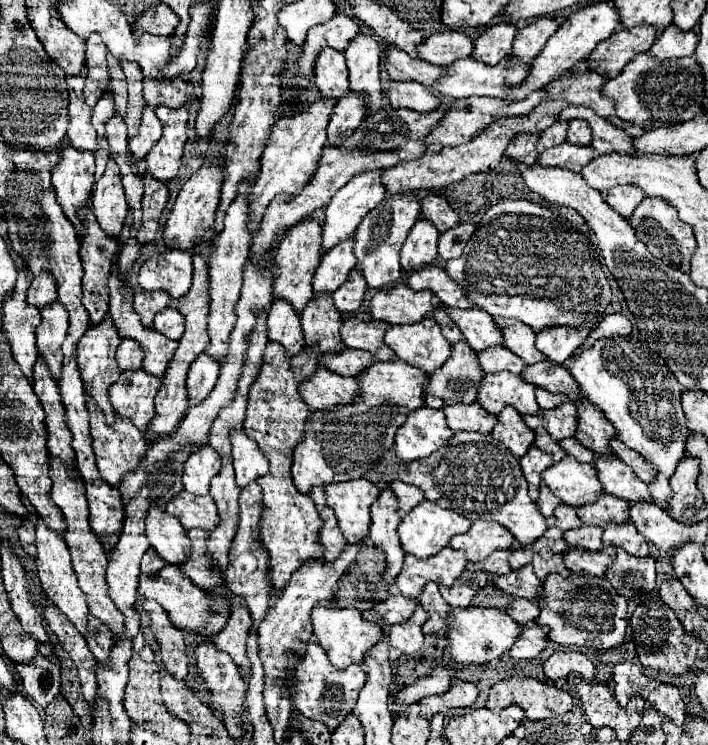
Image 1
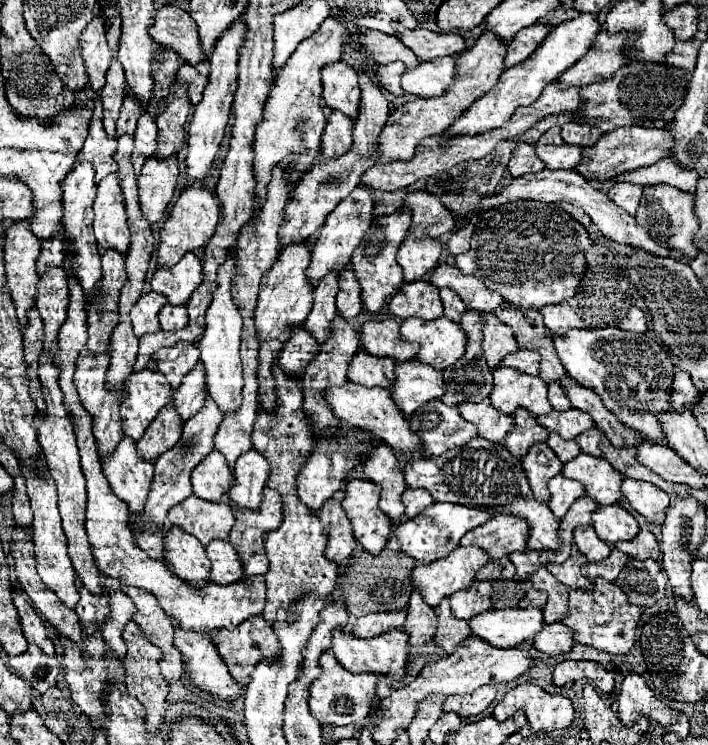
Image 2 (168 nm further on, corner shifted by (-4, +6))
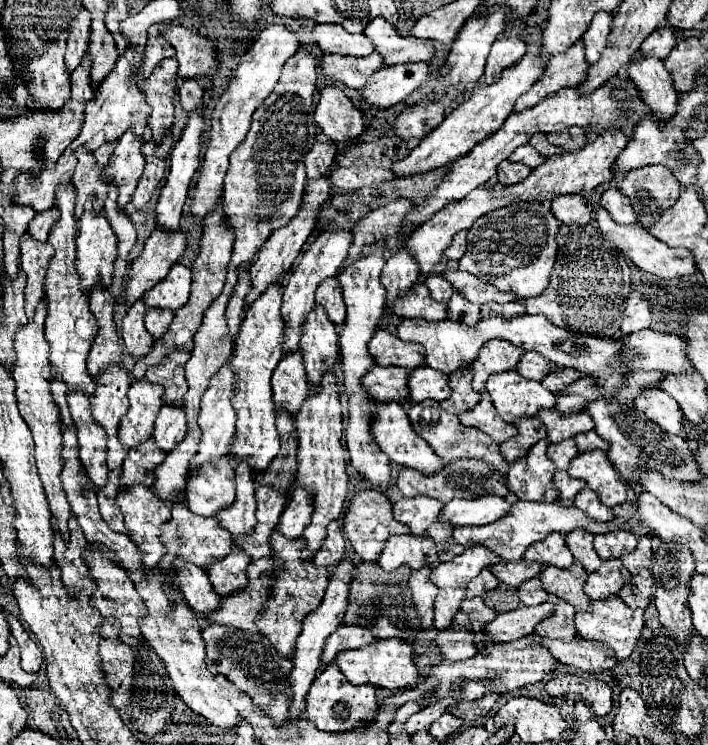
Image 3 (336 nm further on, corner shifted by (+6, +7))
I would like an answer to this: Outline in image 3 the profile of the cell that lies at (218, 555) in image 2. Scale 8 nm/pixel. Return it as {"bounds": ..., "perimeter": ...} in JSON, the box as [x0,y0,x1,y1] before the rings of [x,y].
{"bounds":[207,549,251,597],"perimeter":[[[233,549],[225,561],[219,561],[217,565],[209,565],[207,573],[211,579],[213,589],[221,597],[229,597],[241,589],[247,587],[247,565],[251,563],[251,557],[243,553],[241,549]]]}

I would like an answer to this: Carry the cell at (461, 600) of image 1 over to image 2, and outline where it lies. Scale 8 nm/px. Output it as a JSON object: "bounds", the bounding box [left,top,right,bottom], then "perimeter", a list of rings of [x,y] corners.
{"bounds":[449,580,491,620],"perimeter":[[[473,580],[473,584],[465,590],[459,590],[449,596],[451,610],[455,616],[469,620],[471,616],[479,614],[481,610],[491,608],[491,582]]]}

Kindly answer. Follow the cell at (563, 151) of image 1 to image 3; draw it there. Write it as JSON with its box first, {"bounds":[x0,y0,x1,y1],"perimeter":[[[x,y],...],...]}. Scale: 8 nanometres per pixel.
{"bounds":[509,145,545,165],"perimeter":[[[521,145],[517,147],[511,155],[509,155],[509,161],[515,161],[515,163],[525,163],[525,165],[541,165],[545,161],[545,157],[541,157],[531,145]]]}

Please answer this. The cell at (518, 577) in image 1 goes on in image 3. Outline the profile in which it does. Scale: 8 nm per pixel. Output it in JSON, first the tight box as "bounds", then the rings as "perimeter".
{"bounds":[535,597,577,641],"perimeter":[[[553,597],[553,603],[555,603],[555,615],[549,617],[549,621],[541,621],[541,625],[537,625],[535,633],[541,637],[549,637],[549,639],[573,641],[573,637],[577,635],[573,617],[577,611],[573,609],[573,605],[559,601],[557,597]]]}

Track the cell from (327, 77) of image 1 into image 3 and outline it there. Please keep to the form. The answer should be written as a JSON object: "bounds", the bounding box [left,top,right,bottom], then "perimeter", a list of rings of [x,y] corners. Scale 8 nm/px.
{"bounds":[315,87,367,145],"perimeter":[[[325,87],[315,109],[315,123],[337,145],[357,139],[367,123],[363,113],[351,103],[339,87]]]}

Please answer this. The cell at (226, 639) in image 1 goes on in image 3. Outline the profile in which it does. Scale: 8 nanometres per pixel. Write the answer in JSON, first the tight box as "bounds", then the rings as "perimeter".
{"bounds":[201,625,293,727],"perimeter":[[[207,625],[201,631],[207,649],[207,669],[217,675],[225,675],[239,691],[247,693],[253,705],[273,719],[277,727],[291,721],[289,705],[293,701],[293,693],[289,691],[289,671],[293,669],[293,661],[281,657],[267,637],[261,633],[245,633],[241,629],[233,629],[229,625]]]}

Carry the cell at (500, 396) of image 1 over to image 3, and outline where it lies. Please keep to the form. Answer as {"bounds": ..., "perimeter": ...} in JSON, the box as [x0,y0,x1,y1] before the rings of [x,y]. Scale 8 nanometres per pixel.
{"bounds":[485,371,557,423],"perimeter":[[[517,371],[495,373],[489,377],[485,391],[507,423],[515,423],[521,417],[535,417],[541,409],[553,409],[557,401],[539,381],[525,379]]]}

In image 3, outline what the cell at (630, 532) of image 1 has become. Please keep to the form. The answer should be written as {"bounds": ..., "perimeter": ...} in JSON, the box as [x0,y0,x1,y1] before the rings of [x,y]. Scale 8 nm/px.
{"bounds":[621,537,653,575],"perimeter":[[[639,537],[639,545],[633,553],[627,553],[625,557],[621,557],[623,565],[631,571],[631,575],[637,575],[643,567],[649,567],[653,559],[653,551],[651,551],[651,539],[649,537]]]}

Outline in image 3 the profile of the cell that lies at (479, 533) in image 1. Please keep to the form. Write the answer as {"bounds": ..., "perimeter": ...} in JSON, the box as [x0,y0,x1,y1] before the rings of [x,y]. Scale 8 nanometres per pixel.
{"bounds":[453,501,633,561],"perimeter":[[[515,501],[513,503],[513,513],[509,513],[509,517],[503,517],[501,521],[495,521],[493,525],[485,525],[485,527],[455,527],[453,537],[457,543],[471,547],[471,545],[483,545],[491,551],[495,551],[501,559],[505,561],[517,561],[523,557],[523,553],[527,551],[529,545],[543,541],[549,533],[557,531],[557,533],[571,533],[575,529],[583,529],[591,535],[603,535],[603,533],[613,533],[613,531],[631,531],[633,529],[621,521],[621,519],[613,519],[609,523],[599,523],[593,521],[591,517],[587,517],[581,509],[577,507],[563,507],[559,503],[525,503],[525,501]]]}

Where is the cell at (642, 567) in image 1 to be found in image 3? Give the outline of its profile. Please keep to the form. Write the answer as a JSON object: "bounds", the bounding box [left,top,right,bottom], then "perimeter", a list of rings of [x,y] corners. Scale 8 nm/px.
{"bounds":[621,569,653,609],"perimeter":[[[641,569],[641,573],[633,577],[629,585],[625,585],[625,589],[621,589],[621,599],[625,599],[631,609],[645,609],[651,601],[651,595],[653,595],[653,575],[649,569]]]}

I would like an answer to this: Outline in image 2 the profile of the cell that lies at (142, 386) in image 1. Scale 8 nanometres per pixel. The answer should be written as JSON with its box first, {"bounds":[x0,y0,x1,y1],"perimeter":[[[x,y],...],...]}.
{"bounds":[121,370,171,440],"perimeter":[[[153,370],[131,372],[123,384],[125,398],[121,400],[121,418],[123,418],[123,432],[139,440],[143,430],[153,422],[155,414],[171,402],[171,386],[163,378],[163,374]]]}

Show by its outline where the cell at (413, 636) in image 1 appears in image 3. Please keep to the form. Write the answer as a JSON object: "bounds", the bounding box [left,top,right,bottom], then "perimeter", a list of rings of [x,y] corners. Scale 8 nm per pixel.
{"bounds":[409,567,437,629],"perimeter":[[[425,567],[421,571],[413,571],[409,579],[417,613],[421,613],[423,629],[433,627],[433,601],[437,597],[437,585],[429,579],[429,575],[431,575],[431,567]]]}

